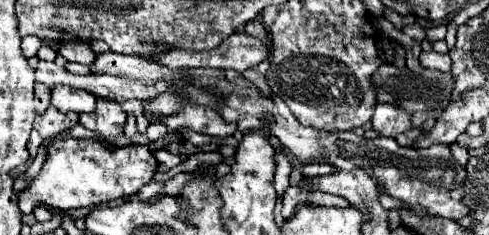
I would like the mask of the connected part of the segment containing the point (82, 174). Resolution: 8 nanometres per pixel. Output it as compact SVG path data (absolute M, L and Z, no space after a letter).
M70 135L56 137L46 147L46 159L42 163L40 173L32 179L32 183L20 191L20 209L24 213L34 211L34 207L42 205L48 209L78 209L78 207L90 207L90 205L104 205L118 199L124 199L126 195L136 193L142 185L150 183L156 171L156 159L150 153L146 145L130 145L130 147L116 147L104 139L74 139Z

